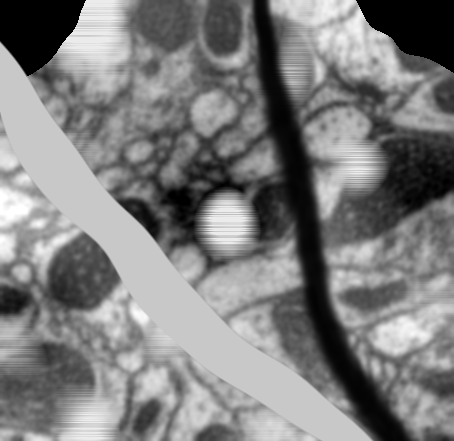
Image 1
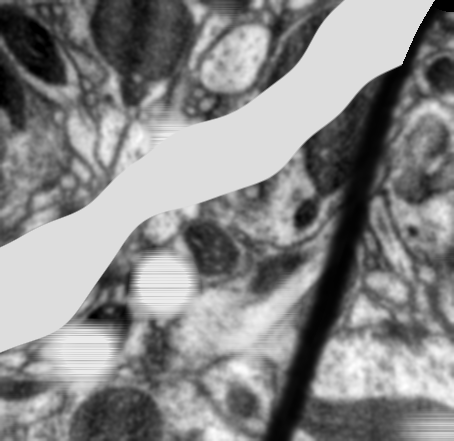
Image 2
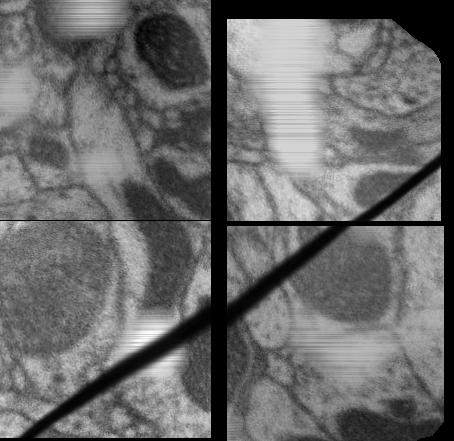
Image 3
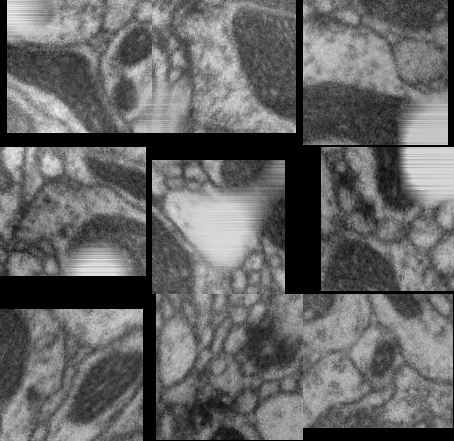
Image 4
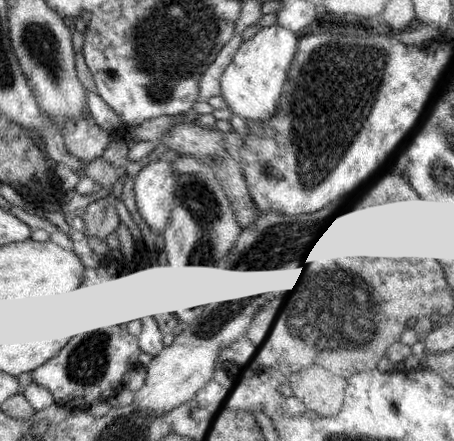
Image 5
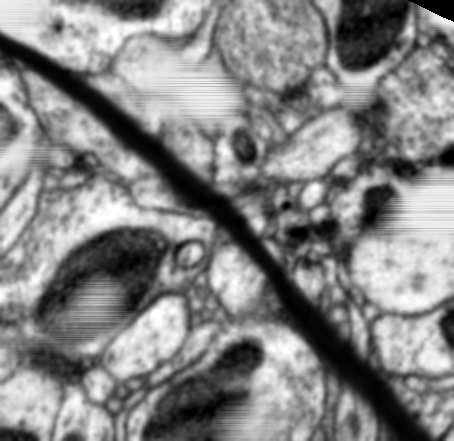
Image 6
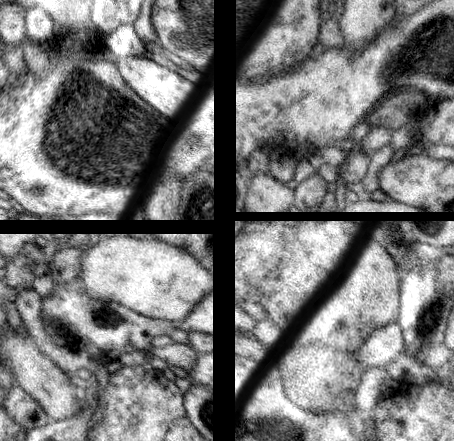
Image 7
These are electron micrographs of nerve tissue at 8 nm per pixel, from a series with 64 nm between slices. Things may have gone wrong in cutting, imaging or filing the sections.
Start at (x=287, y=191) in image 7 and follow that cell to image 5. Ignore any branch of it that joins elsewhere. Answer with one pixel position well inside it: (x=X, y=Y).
(x=152, y=184)

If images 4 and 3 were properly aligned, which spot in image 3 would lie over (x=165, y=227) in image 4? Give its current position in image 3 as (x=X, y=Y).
(x=241, y=336)

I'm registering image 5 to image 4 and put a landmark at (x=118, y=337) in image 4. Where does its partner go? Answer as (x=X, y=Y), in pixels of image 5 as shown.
(x=47, y=11)

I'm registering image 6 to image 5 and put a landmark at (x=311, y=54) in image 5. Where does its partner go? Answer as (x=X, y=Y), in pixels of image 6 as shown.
(x=95, y=339)

